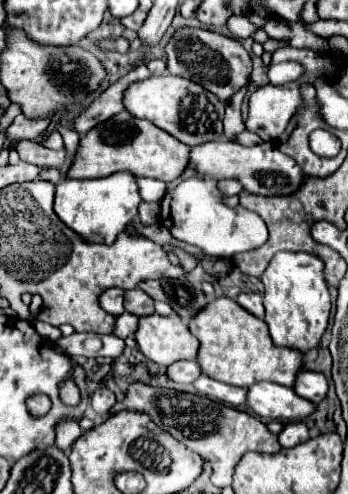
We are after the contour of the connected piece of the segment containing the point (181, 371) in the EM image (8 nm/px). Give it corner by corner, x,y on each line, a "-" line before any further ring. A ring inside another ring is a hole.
177,360
167,366
167,378
181,384
191,384
195,378
201,376
201,368
195,360

